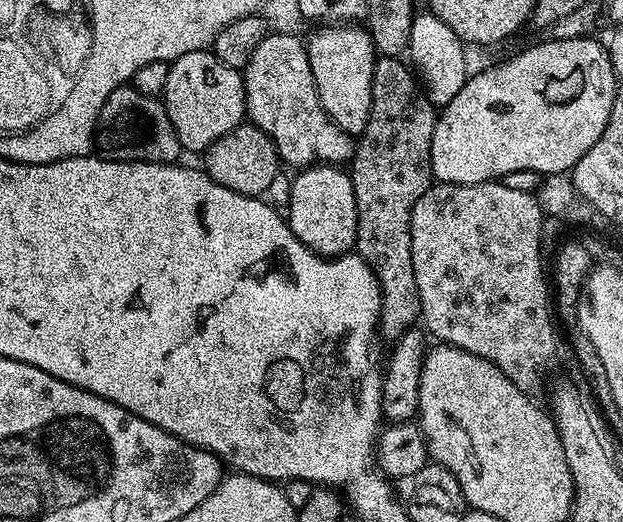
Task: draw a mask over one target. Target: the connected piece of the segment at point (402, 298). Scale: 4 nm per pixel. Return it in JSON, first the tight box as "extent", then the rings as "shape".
{"extent":[349,57,437,343],"shape":[[[379,57],[373,71],[369,123],[365,123],[365,131],[359,134],[355,141],[355,156],[349,162],[349,172],[357,203],[357,239],[354,252],[370,267],[379,284],[381,311],[377,333],[380,338],[384,337],[387,343],[395,342],[421,317],[421,295],[417,291],[417,275],[413,275],[411,216],[417,199],[421,199],[423,192],[433,184],[431,148],[436,120],[437,107],[423,92],[408,62],[399,57]]]}

